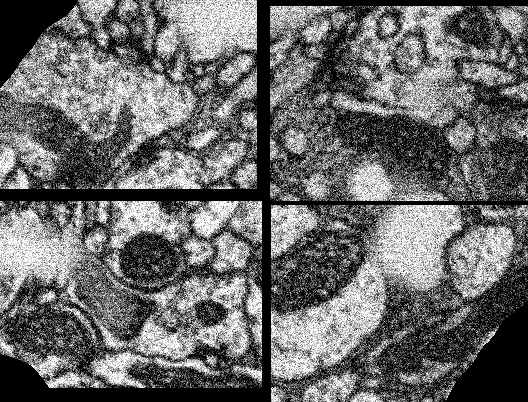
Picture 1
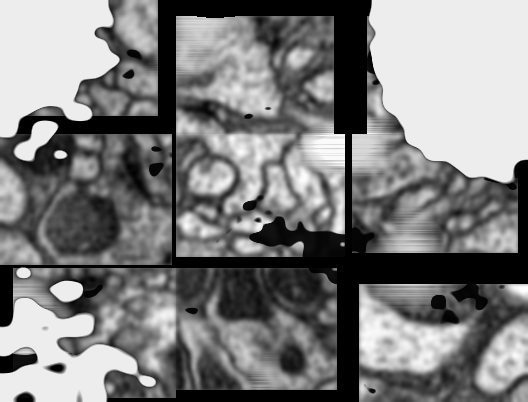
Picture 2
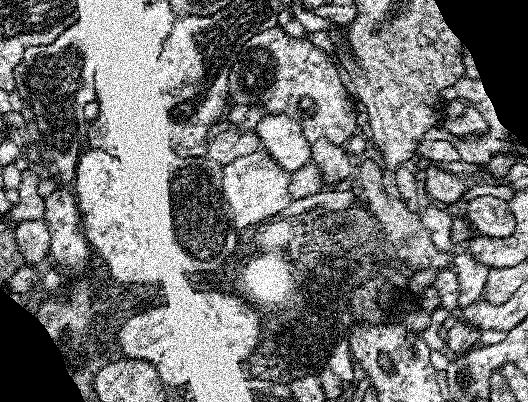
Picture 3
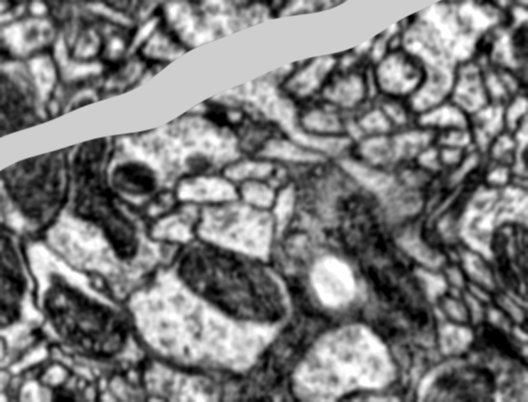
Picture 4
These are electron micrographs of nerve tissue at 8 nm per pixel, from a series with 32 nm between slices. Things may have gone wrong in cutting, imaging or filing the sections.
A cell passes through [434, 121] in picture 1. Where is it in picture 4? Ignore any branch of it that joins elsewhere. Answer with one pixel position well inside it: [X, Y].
[457, 311]

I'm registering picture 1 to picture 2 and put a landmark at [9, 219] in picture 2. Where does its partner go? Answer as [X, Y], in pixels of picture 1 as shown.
[455, 225]

